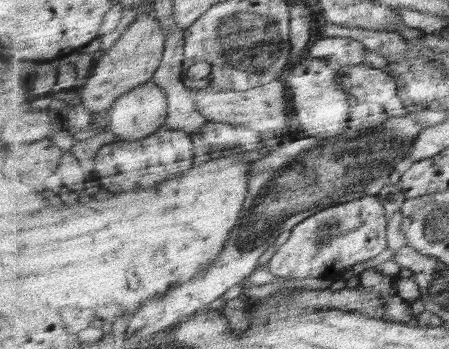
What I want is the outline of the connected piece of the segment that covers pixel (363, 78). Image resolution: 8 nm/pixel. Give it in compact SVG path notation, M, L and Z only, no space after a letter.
M367 63L339 65L338 71L342 74L340 81L344 87L361 102L387 104L399 92L395 77Z

